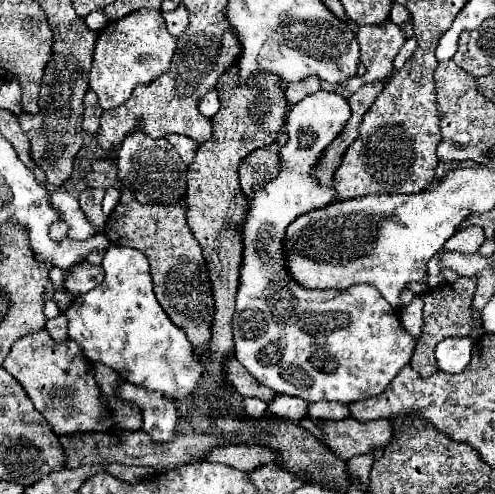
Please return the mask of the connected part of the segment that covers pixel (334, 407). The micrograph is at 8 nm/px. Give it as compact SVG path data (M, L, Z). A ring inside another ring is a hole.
M312 402L306 412L306 418L310 420L342 420L346 416L350 416L348 406L340 402Z

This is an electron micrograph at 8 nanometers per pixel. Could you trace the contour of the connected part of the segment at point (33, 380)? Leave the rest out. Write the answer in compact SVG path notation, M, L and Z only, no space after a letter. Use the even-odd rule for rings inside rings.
M38 330L12 344L10 354L6 356L6 366L14 370L10 374L22 384L28 398L34 402L34 408L48 420L54 434L66 436L96 430L96 410L106 408L102 404L100 386L94 378L94 364L86 360L78 342L66 340L58 344L46 330ZM20 362L22 372L16 372Z

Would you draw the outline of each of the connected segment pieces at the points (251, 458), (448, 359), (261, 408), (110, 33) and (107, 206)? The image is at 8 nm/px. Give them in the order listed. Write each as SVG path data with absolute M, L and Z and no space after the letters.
M230 444L224 448L212 448L206 454L206 462L214 464L226 464L244 472L250 472L254 468L260 468L262 464L274 462L278 454L264 446L244 446L244 444Z
M448 337L436 346L438 368L450 374L462 372L471 359L473 340L470 337Z
M246 398L246 412L250 418L258 418L266 412L266 402L262 402L260 398Z
M136 10L116 22L110 22L96 40L94 62L90 70L90 88L98 94L100 106L110 110L124 104L138 84L156 80L170 68L170 60L176 50L176 38L166 30L162 12Z
M106 188L106 196L104 196L104 214L110 214L114 210L114 206L118 204L118 198L120 198L120 192L116 188Z

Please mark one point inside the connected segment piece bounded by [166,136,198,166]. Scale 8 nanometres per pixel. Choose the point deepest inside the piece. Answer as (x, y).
(184, 146)

